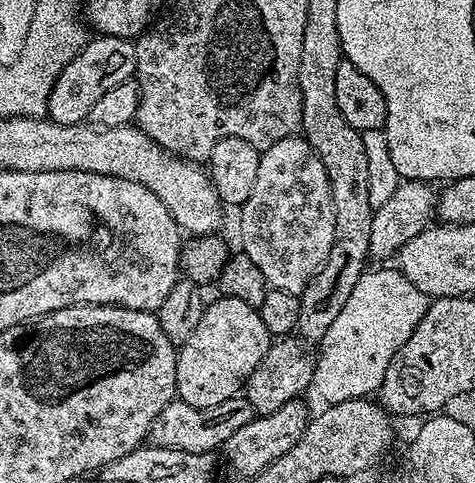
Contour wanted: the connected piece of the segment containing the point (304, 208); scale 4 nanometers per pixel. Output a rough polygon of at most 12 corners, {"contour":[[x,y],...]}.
{"contour":[[303,136],[261,152],[240,249],[300,295],[335,234]]}

